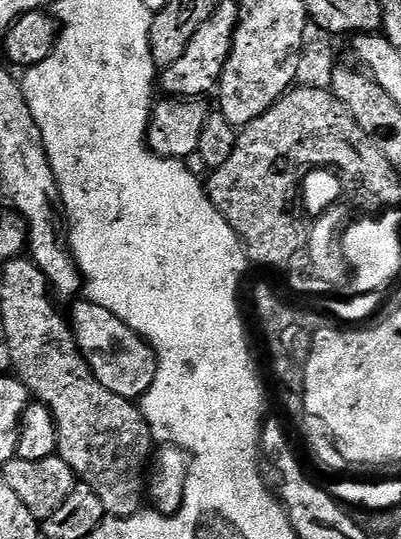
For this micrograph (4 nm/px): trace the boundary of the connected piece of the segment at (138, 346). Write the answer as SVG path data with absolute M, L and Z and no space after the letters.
M81 298L72 305L71 327L73 337L77 340L77 349L81 356L91 366L95 378L111 390L111 394L119 394L119 398L137 402L151 390L151 382L155 382L157 373L157 356L153 347L147 343L127 322L115 318L111 310L98 304L92 304L89 299Z

